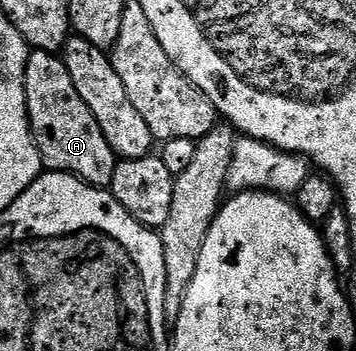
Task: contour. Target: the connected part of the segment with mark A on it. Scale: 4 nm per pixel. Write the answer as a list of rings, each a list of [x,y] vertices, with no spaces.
[[[30,51],[25,71],[25,93],[29,125],[33,131],[33,141],[37,143],[41,155],[42,165],[51,172],[68,172],[70,176],[78,176],[86,184],[92,184],[94,188],[108,189],[113,183],[119,157],[111,150],[111,146],[107,146],[107,138],[103,138],[103,130],[99,130],[95,114],[91,114],[87,102],[79,98],[79,90],[75,90],[75,82],[71,82],[71,74],[58,53]]]

